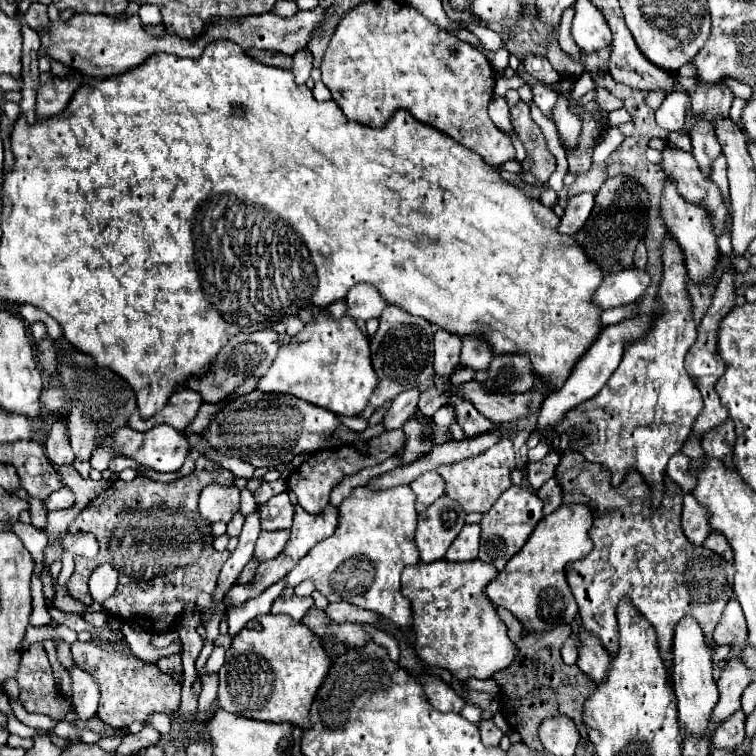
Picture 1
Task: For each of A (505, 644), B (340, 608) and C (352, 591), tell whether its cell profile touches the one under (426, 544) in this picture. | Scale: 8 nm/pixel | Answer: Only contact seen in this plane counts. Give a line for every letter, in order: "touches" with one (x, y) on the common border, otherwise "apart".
A: touches (432, 562)
B: apart
C: touches (414, 539)

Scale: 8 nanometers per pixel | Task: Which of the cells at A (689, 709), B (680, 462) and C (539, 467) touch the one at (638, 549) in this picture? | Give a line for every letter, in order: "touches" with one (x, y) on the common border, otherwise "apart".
A: touches (673, 637)
B: touches (675, 483)
C: touches (557, 465)

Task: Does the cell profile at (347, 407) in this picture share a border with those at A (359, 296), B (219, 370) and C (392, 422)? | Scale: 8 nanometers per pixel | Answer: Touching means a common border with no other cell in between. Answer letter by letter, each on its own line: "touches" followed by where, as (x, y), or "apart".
A: touches (350, 317)
B: touches (272, 363)
C: apart

